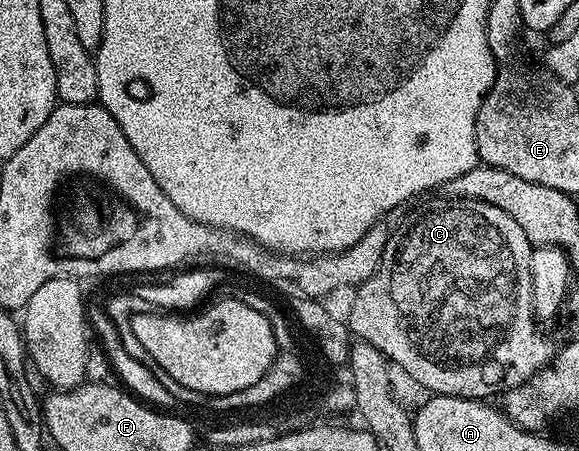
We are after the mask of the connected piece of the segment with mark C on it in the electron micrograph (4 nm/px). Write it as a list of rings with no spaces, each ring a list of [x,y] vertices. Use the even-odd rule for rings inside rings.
[[[444,198],[427,204],[422,211],[411,212],[399,223],[383,249],[379,269],[375,269],[375,273],[371,273],[371,277],[367,277],[367,281],[363,281],[360,287],[356,288],[354,295],[357,296],[349,307],[347,326],[358,340],[370,343],[381,351],[394,368],[402,367],[419,386],[426,387],[426,392],[485,401],[493,397],[489,395],[500,396],[512,387],[523,385],[523,381],[527,381],[534,373],[548,367],[555,354],[555,346],[553,347],[547,336],[537,332],[539,323],[533,313],[531,293],[531,253],[534,246],[527,241],[527,233],[523,233],[518,223],[495,205],[487,205],[478,199]]]

